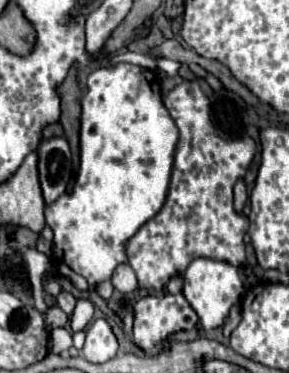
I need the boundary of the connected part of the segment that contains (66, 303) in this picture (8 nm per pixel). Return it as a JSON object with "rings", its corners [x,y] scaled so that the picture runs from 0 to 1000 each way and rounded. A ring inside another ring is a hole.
{"rings":[[[215,780],[194,799],[194,807],[201,820],[208,820],[235,847],[242,847],[260,826],[266,804],[249,788]]]}

